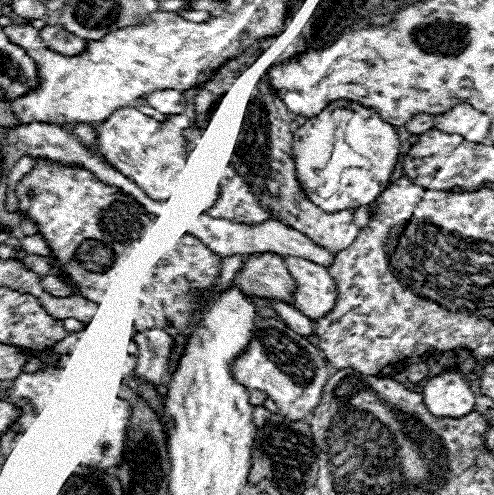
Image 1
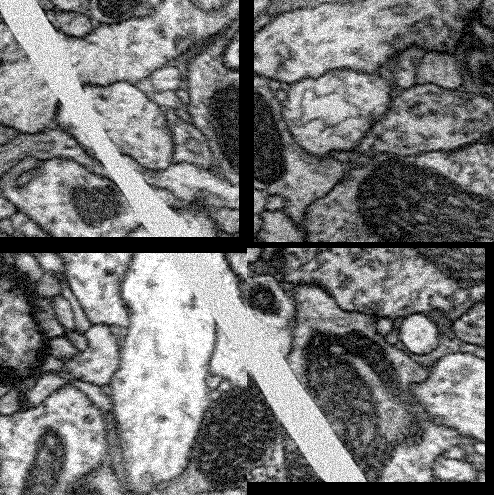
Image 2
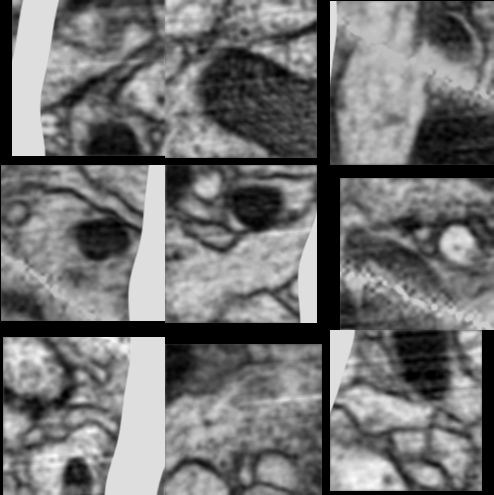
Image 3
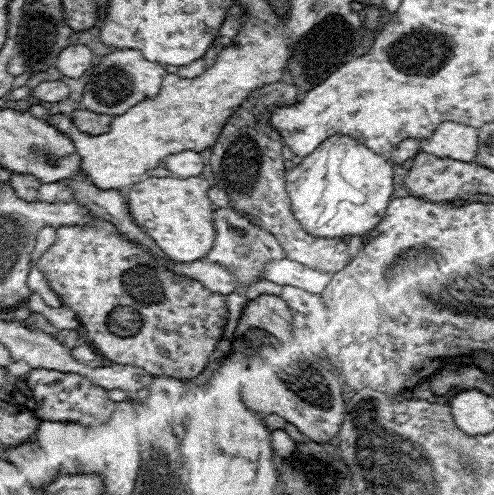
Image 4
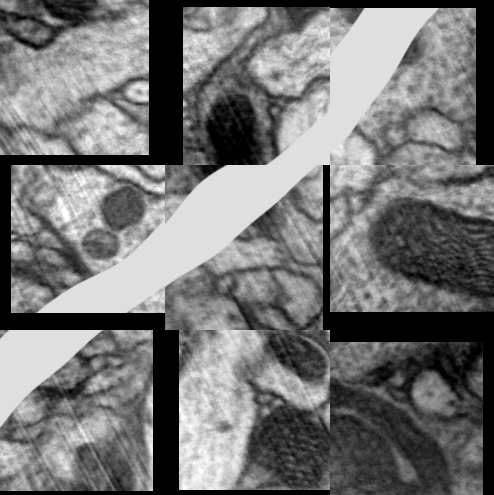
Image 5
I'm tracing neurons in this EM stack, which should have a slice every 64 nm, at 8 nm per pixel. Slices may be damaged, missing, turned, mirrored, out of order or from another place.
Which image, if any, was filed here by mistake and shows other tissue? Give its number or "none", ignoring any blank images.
none

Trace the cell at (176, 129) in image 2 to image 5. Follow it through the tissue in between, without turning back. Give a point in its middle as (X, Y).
(179, 175)

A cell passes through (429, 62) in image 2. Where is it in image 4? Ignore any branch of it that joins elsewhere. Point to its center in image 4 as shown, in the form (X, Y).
(454, 140)

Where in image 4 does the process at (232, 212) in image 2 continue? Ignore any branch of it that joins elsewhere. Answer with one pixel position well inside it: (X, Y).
(269, 313)

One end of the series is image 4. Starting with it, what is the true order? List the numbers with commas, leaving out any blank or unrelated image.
4, 1, 5, 3, 2

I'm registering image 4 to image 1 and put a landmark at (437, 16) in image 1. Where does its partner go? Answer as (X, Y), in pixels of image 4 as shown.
(407, 35)

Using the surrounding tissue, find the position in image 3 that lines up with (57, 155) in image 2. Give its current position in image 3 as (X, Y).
(57, 189)

